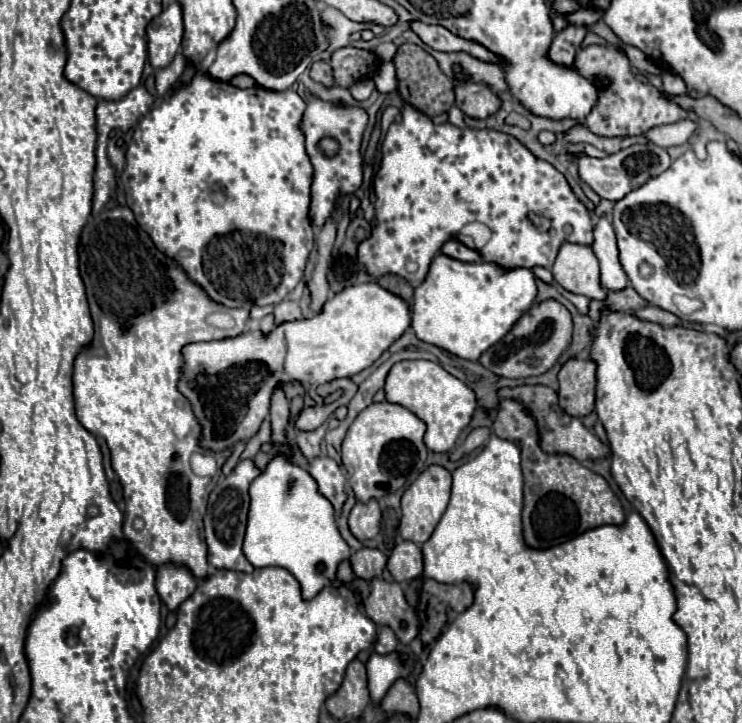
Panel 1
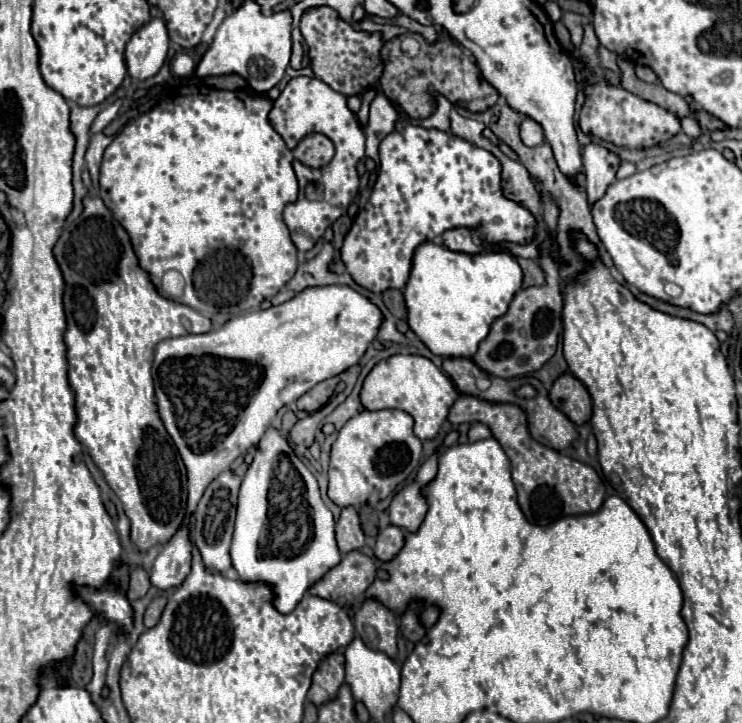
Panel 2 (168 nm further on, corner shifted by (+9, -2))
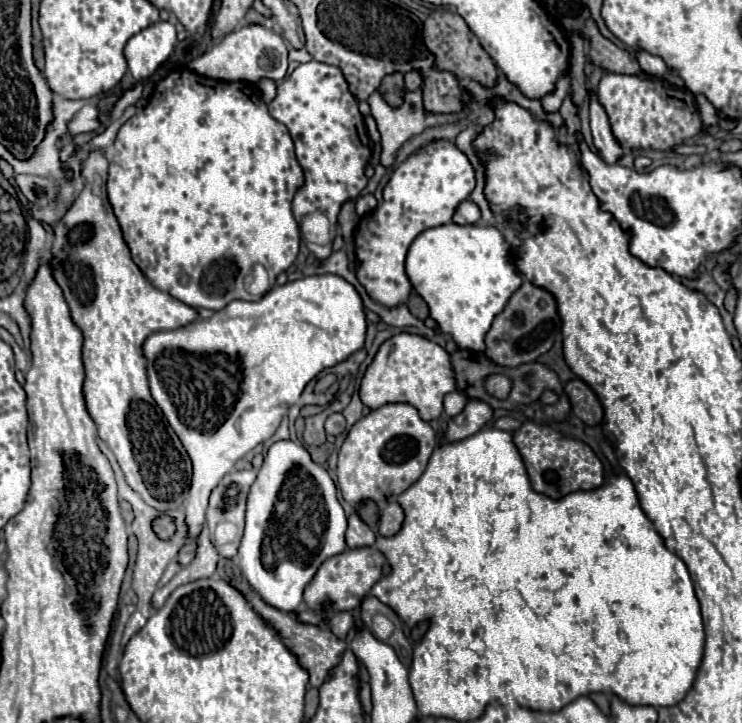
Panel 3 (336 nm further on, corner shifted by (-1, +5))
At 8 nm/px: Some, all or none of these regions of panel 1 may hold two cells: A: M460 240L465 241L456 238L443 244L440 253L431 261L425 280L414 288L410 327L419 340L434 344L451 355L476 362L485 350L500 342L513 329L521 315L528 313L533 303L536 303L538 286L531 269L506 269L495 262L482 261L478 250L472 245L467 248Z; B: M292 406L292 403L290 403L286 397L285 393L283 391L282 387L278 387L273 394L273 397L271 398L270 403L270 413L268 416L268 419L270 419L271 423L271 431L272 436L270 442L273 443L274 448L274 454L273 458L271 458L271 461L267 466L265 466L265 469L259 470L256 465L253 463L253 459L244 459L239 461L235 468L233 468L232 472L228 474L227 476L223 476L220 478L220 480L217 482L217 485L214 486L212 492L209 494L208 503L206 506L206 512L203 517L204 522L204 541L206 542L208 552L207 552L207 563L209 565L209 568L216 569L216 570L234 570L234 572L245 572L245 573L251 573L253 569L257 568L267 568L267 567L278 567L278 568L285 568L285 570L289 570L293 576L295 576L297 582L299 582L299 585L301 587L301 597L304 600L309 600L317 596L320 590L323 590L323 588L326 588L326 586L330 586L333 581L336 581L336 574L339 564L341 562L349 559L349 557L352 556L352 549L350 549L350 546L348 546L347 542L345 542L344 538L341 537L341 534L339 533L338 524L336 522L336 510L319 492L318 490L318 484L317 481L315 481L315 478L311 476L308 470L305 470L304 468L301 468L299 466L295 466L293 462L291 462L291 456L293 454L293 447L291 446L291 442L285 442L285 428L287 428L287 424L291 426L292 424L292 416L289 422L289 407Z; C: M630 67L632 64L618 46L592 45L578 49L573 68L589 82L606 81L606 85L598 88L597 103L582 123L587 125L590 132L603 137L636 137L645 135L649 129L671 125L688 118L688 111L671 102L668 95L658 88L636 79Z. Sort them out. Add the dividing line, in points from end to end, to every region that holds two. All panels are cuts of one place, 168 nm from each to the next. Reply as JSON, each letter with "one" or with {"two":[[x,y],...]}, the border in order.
{"A":{"two":[[440,253],[445,253],[462,261],[481,261]]},"B":{"two":[[260,471],[248,485],[249,505],[241,545],[244,557],[254,568]]},"C":"one"}

